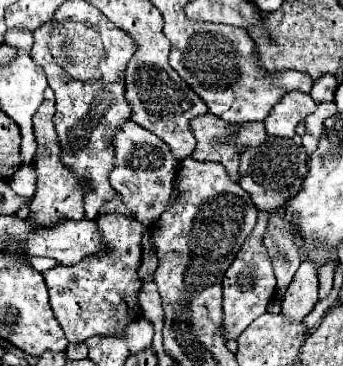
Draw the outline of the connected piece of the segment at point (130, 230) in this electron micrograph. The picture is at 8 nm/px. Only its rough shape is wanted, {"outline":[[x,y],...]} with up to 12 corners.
{"outline":[[98,215],[118,249],[44,271],[70,343],[140,317],[144,225]]}

